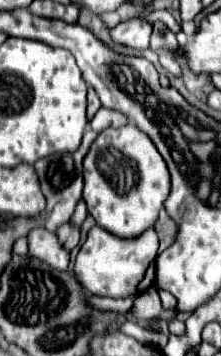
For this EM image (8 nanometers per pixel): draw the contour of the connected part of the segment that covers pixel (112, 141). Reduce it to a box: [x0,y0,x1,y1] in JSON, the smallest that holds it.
[84,124,170,238]

